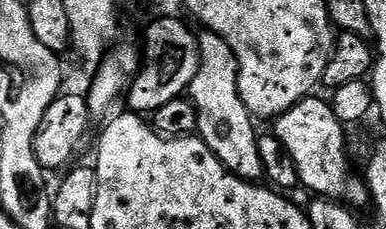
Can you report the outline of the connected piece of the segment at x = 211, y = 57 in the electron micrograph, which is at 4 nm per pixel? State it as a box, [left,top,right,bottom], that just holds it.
[189,32,264,183]

